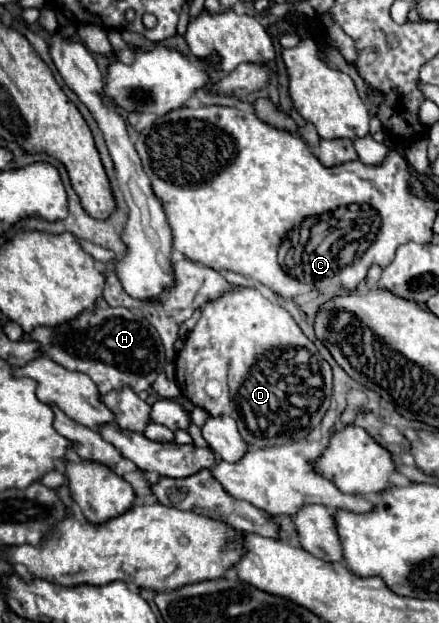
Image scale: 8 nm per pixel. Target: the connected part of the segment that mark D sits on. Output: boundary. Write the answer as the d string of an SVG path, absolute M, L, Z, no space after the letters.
M237 288L215 302L207 302L195 328L187 336L185 348L177 354L175 382L181 394L209 416L231 416L243 440L255 448L279 446L307 438L321 424L331 404L331 366L317 354L315 344L301 332L291 314L269 302L257 288Z

